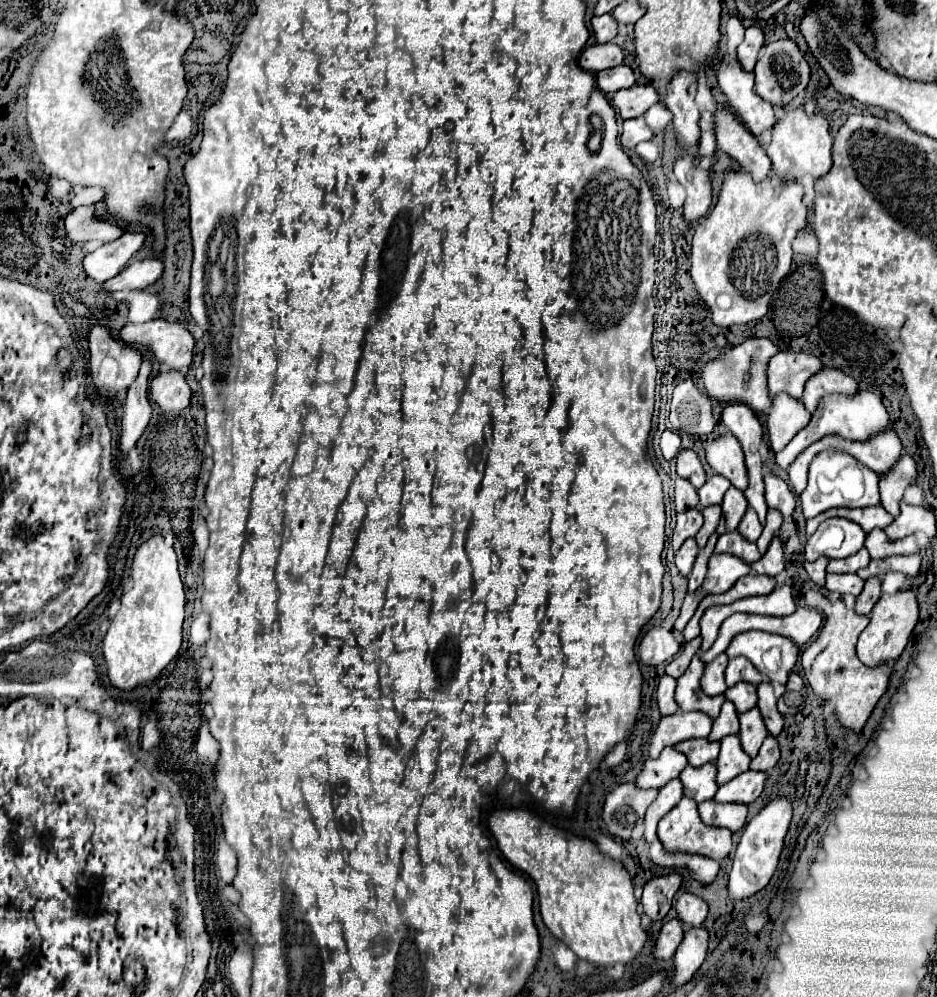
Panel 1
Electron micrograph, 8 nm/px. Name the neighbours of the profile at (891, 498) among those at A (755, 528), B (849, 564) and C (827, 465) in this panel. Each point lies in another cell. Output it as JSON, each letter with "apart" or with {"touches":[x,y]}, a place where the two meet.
{"A":"apart","B":"apart","C":{"touches":[877,489]}}

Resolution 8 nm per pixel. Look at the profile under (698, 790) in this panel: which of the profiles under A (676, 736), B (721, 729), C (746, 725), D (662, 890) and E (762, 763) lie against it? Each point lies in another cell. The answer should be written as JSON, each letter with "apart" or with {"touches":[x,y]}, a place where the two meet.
{"A":"apart","B":"apart","C":"apart","D":"apart","E":"apart"}

